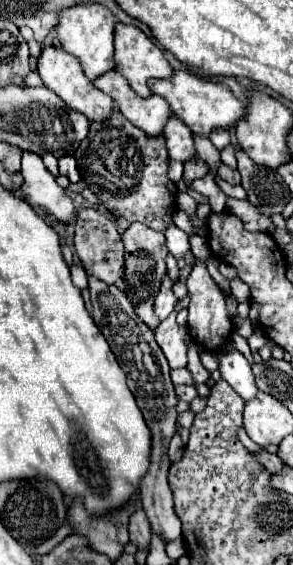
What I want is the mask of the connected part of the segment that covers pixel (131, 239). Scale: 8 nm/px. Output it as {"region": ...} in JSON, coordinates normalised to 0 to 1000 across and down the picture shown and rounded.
{"region":[[[454,395],[440,405],[427,405],[413,423],[427,434],[427,487],[420,487],[427,512],[420,515],[454,536],[488,536],[536,522],[549,497],[563,490],[563,455],[577,451],[563,434],[563,416],[509,405],[502,398]]]}

